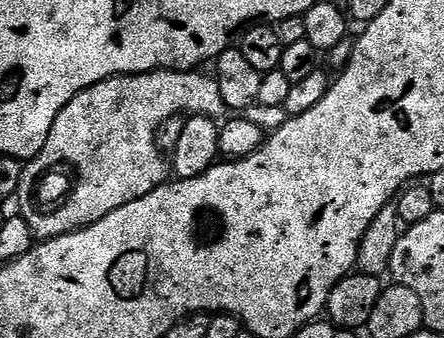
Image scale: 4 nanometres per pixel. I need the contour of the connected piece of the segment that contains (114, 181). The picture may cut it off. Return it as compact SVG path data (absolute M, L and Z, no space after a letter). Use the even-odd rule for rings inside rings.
M160 70L158 72L140 72L138 76L110 76L108 80L97 82L93 86L86 88L81 94L77 94L65 106L65 110L61 110L61 114L57 114L57 118L53 122L53 130L49 130L49 138L45 142L45 146L41 150L41 154L37 154L33 159L26 161L23 177L19 183L19 191L17 193L17 201L19 200L19 208L17 208L18 215L23 217L23 221L29 226L29 230L40 241L51 240L54 236L68 236L70 232L77 232L80 228L87 228L90 224L101 222L101 218L105 218L109 214L113 214L113 210L121 210L121 206L129 206L129 202L137 202L137 198L145 198L145 194L149 194L153 190L157 190L168 179L169 172L165 167L165 156L159 152L157 146L154 145L154 131L161 126L161 122L170 116L177 116L186 114L188 117L193 116L210 116L212 118L219 118L224 115L225 109L221 102L221 90L217 86L214 75L207 74L199 70L192 70L189 72L168 72ZM49 164L63 164L65 178L67 178L67 192L65 192L65 204L63 208L59 208L53 214L37 214L39 207L37 206L37 190L33 190L29 186L29 178L33 178L41 168L49 166Z

